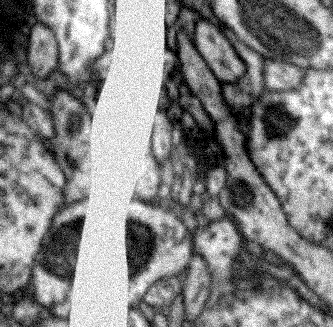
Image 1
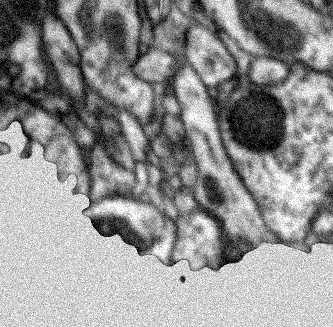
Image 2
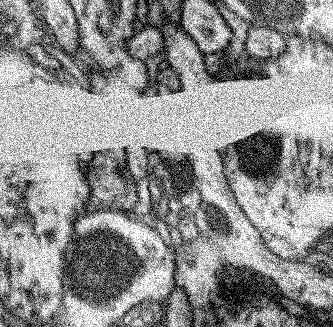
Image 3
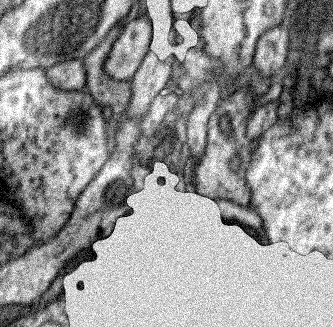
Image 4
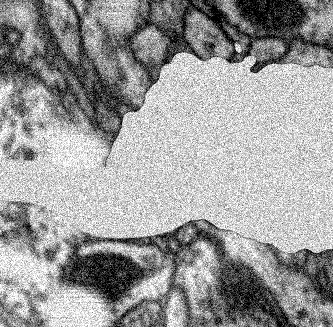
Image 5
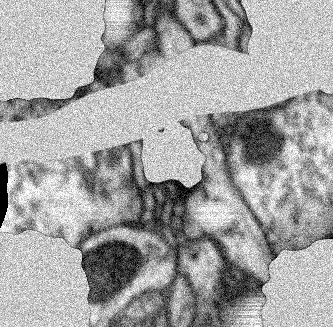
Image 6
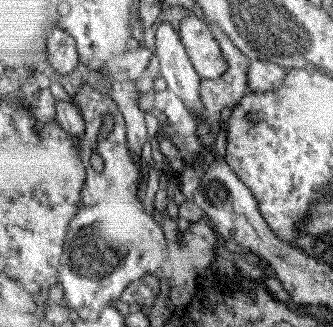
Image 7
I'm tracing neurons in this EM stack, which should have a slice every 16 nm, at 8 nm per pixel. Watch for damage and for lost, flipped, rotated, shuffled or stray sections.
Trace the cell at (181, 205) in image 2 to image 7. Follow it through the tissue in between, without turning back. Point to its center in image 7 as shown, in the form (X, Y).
(189, 211)

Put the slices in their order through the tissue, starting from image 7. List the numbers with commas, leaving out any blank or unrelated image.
7, 4, 1, 6, 3, 5, 2

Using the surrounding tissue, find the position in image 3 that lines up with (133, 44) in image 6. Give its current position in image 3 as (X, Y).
(135, 42)

